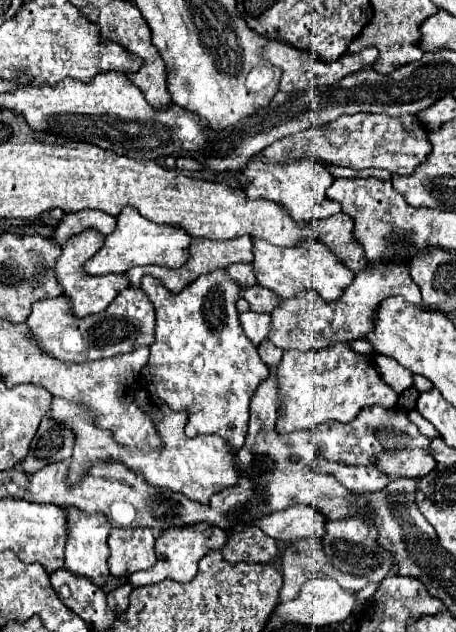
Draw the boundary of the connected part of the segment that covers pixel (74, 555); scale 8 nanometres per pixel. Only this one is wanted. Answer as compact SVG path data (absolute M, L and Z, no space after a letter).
M64 505L62 507L64 513L66 513L66 525L68 525L68 541L66 541L66 569L74 575L80 575L80 577L86 577L90 579L96 587L104 587L110 571L106 567L106 539L108 539L108 533L112 529L110 521L98 513L98 515L88 515L86 511L78 509L78 507L70 507L70 505Z

